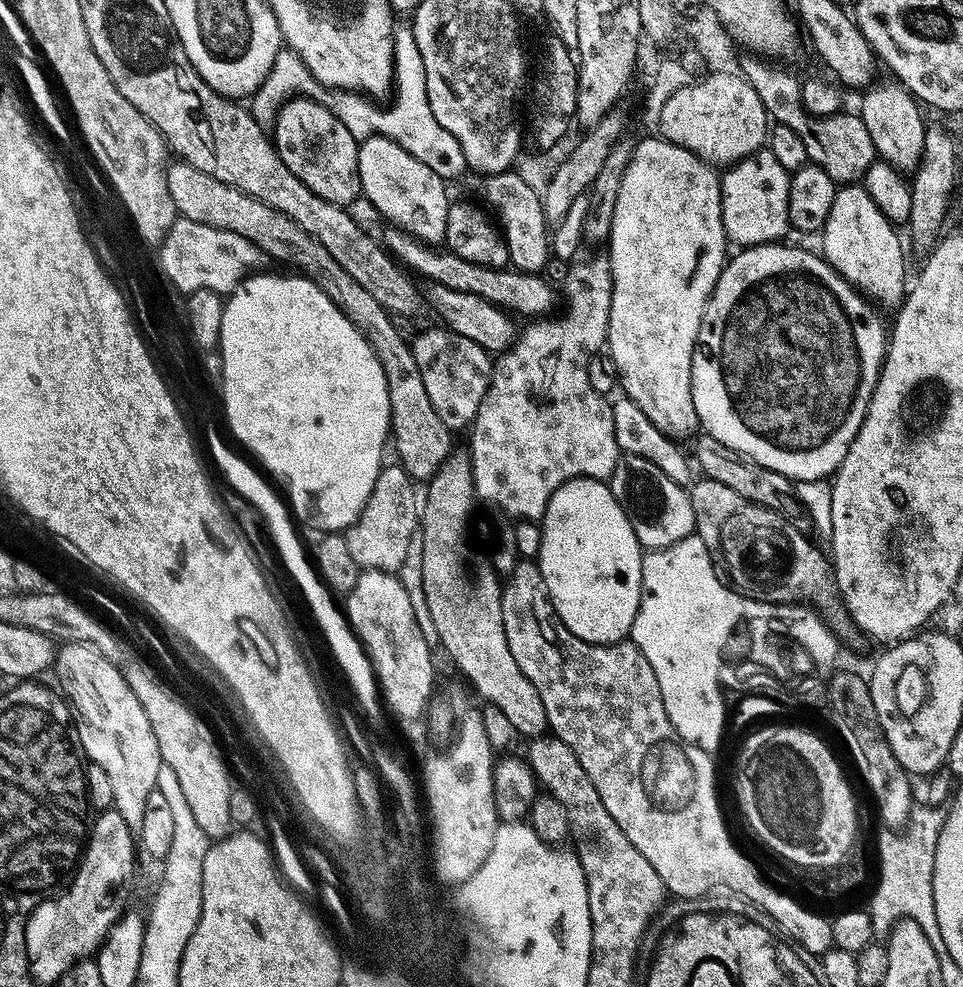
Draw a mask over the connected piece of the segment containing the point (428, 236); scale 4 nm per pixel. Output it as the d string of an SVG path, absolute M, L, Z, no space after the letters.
M372 136L359 143L359 178L363 197L386 218L394 220L399 229L412 233L417 240L433 246L445 243L446 216L448 214L447 183L438 174L428 168L423 162L408 154L404 148L392 141L388 136Z

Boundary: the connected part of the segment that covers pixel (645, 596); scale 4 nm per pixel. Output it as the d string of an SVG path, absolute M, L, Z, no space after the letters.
M693 534L682 538L678 542L674 542L668 548L658 548L655 550L648 550L643 553L644 561L642 562L642 587L640 587L640 609L632 623L632 630L630 633L631 643L636 644L642 650L642 654L646 654L646 662L650 662L650 666L654 666L654 678L658 678L658 690L662 690L662 702L666 702L666 714L670 714L670 722L674 726L674 730L678 730L680 739L685 744L693 744L702 750L706 750L710 754L716 754L719 750L720 744L724 740L722 734L722 726L726 722L724 719L724 704L720 701L720 694L716 686L717 666L720 665L720 648L724 644L726 633L728 633L728 624L730 618L734 618L740 612L742 607L742 595L739 591L735 592L732 588L727 588L726 585L720 581L720 576L716 573L714 557L708 551L706 542L699 534Z

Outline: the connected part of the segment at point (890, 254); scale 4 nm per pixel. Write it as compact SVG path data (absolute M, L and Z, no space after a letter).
M847 183L837 187L830 218L823 226L822 255L849 283L863 290L873 301L896 306L906 295L904 248L900 245L900 236L896 231L897 225L889 221L886 214L875 205L863 183Z

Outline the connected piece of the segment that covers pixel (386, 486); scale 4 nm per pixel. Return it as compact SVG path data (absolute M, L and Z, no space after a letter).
M399 463L381 467L359 520L346 532L350 558L354 558L361 569L395 573L409 563L408 551L412 548L412 539L418 536L418 496L416 500L412 487L412 477Z

